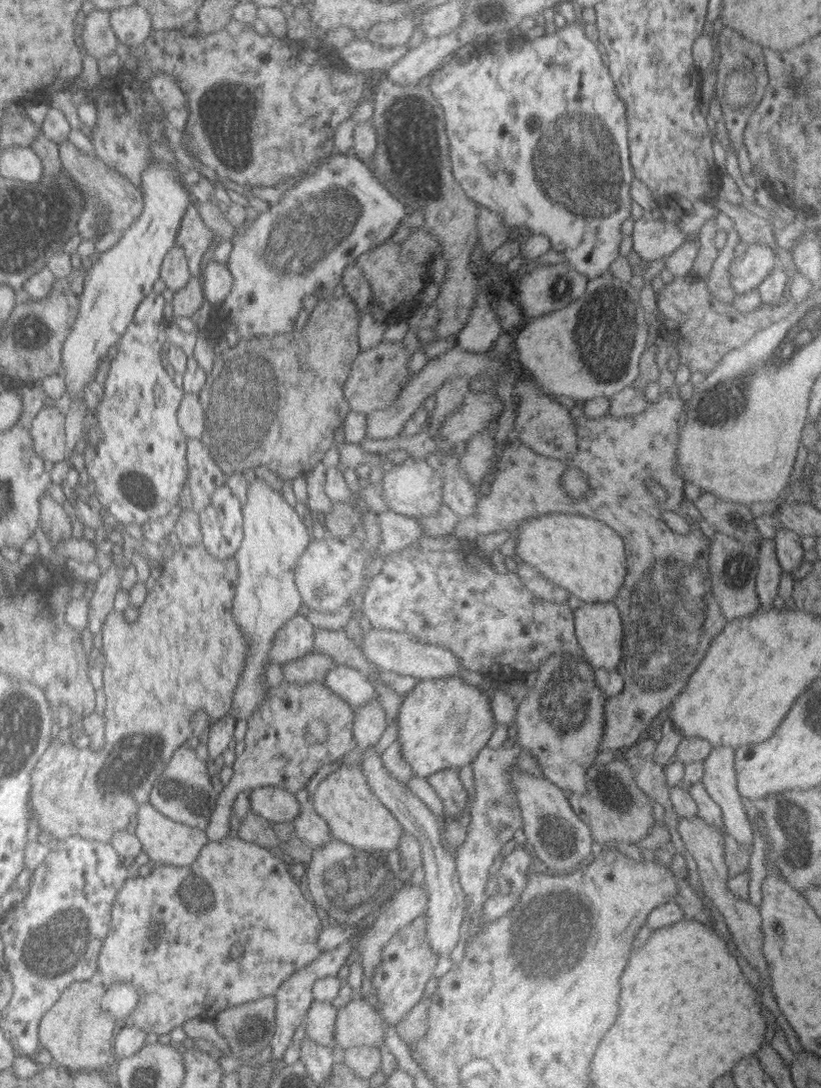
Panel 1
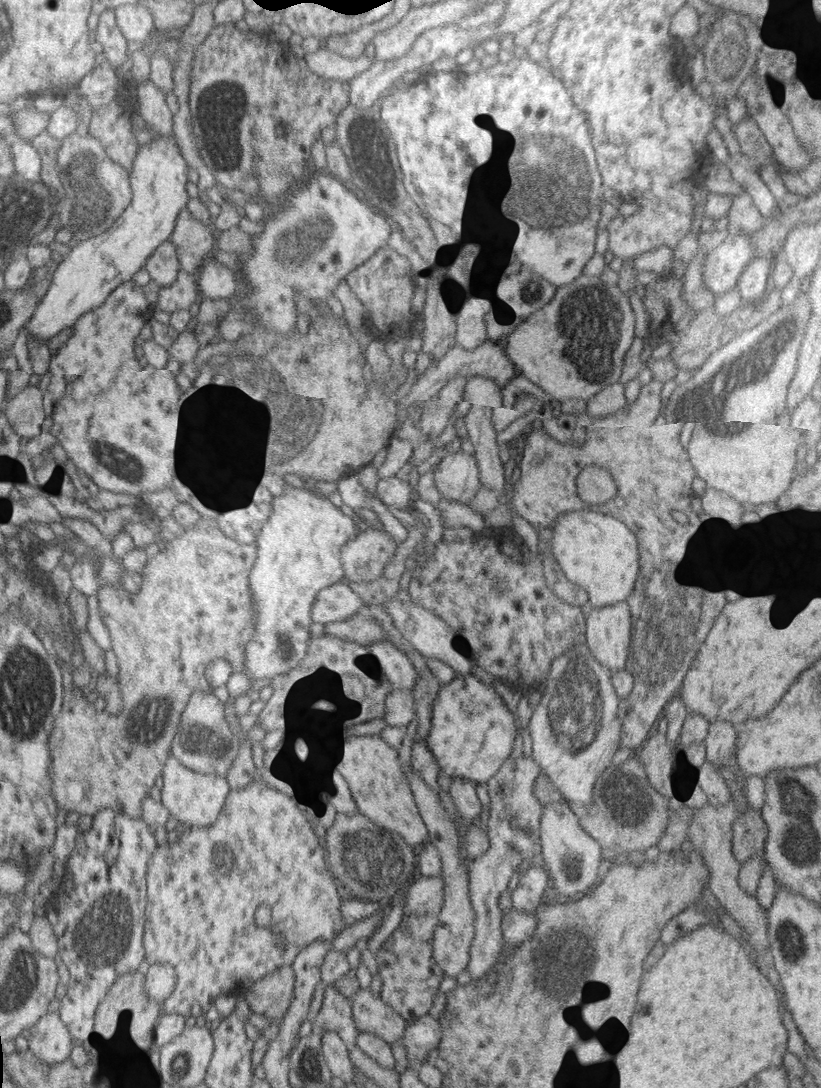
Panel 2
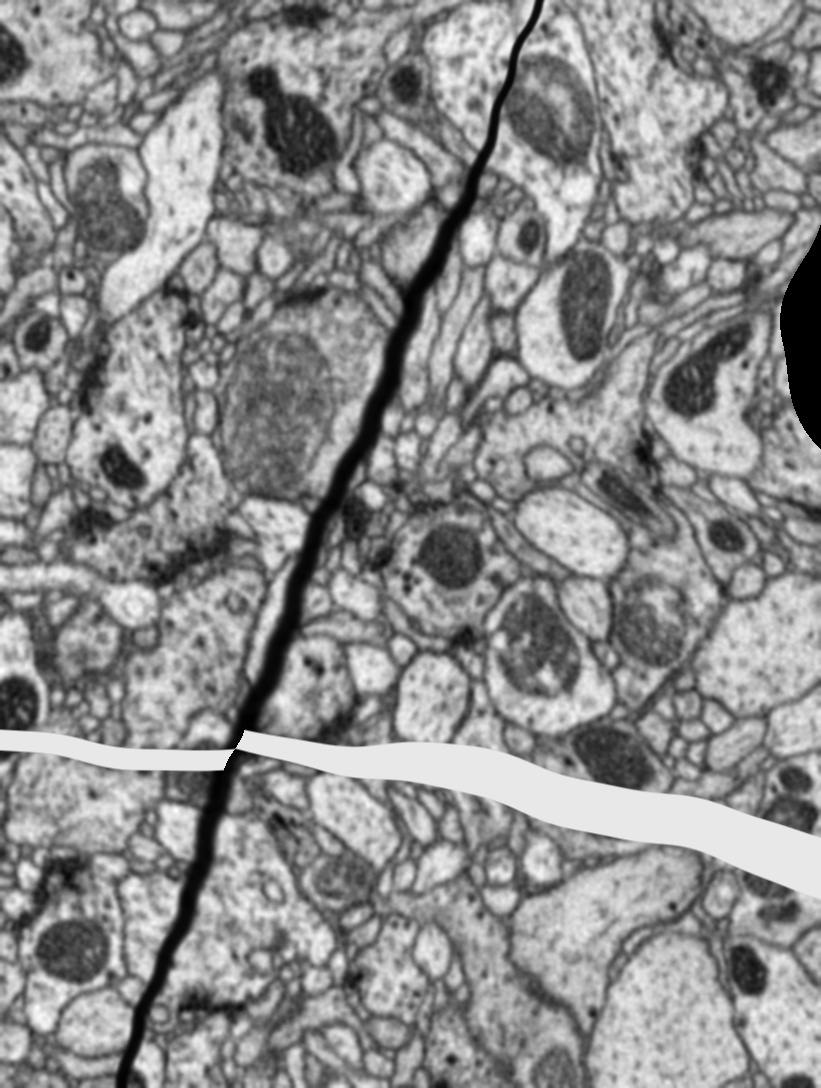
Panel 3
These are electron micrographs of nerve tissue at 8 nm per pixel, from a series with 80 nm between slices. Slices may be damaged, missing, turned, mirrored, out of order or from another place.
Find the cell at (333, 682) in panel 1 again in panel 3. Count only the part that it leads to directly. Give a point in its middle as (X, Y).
(373, 673)

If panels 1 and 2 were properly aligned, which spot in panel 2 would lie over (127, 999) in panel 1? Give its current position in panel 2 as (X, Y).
(168, 982)

